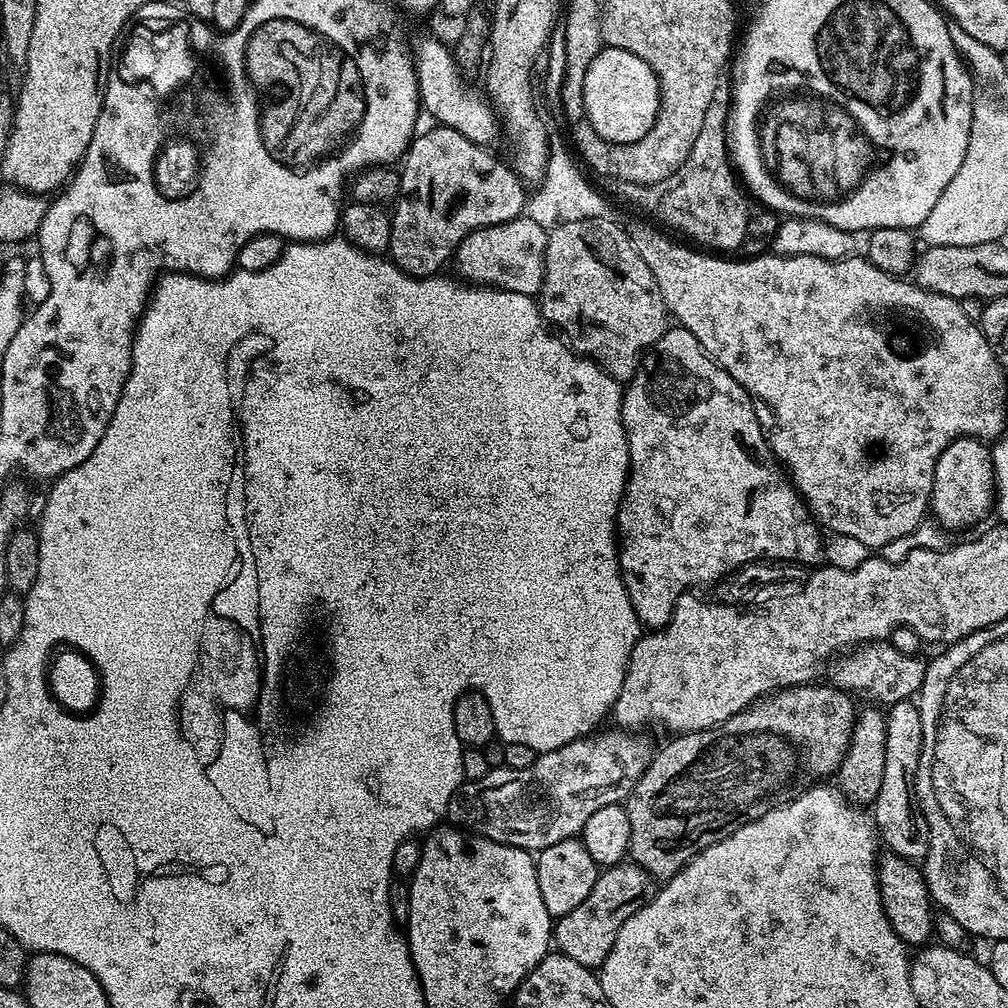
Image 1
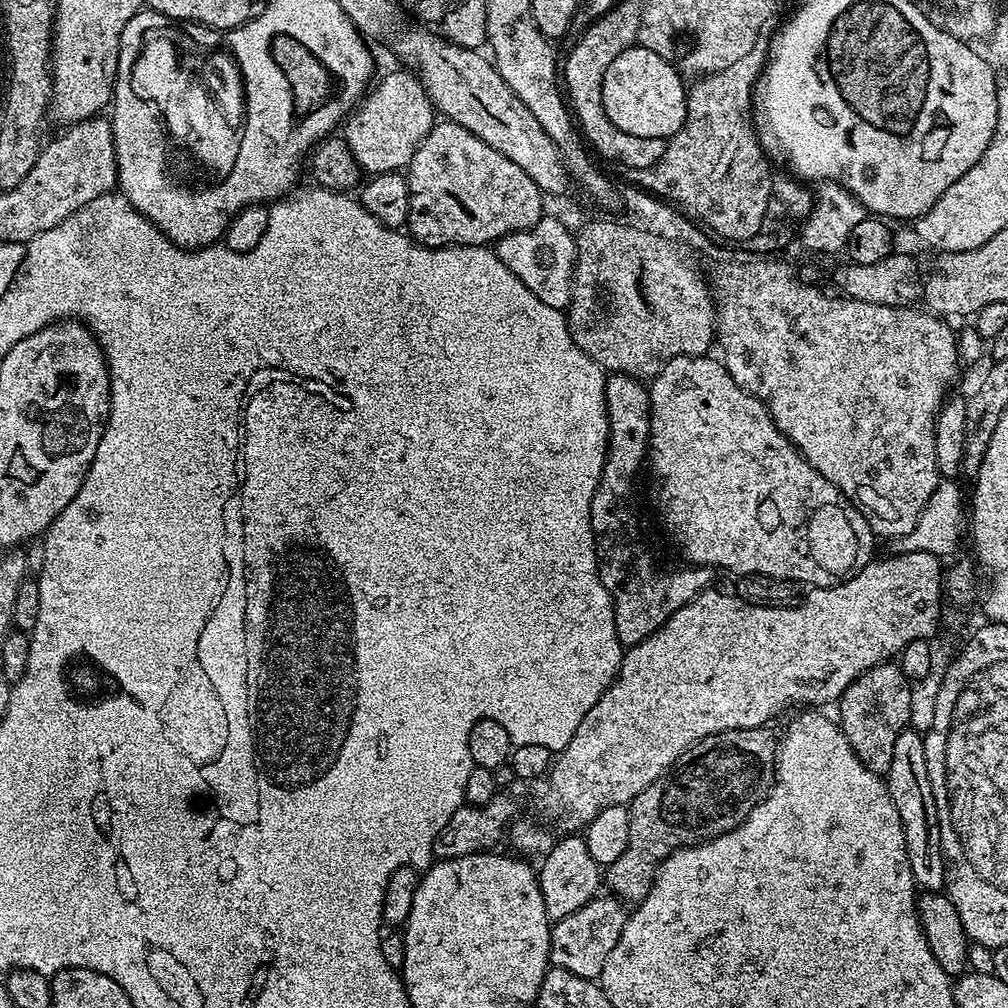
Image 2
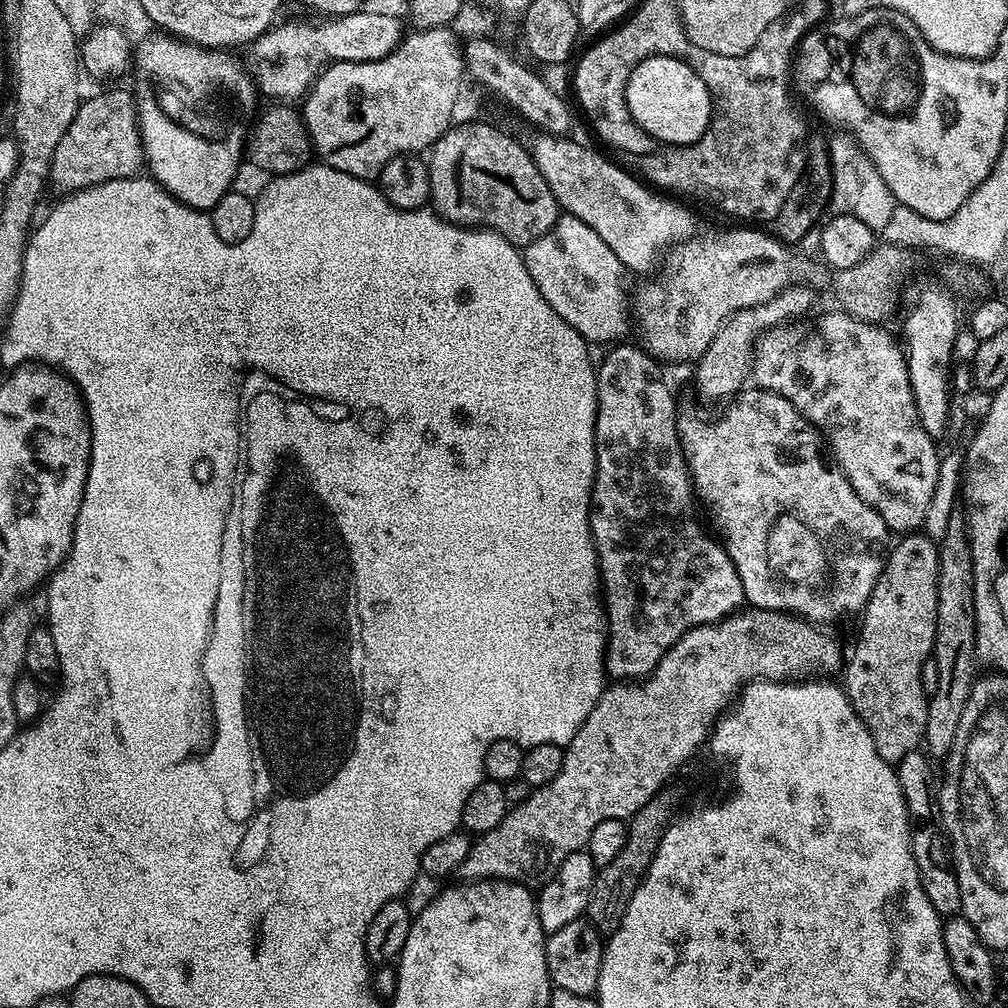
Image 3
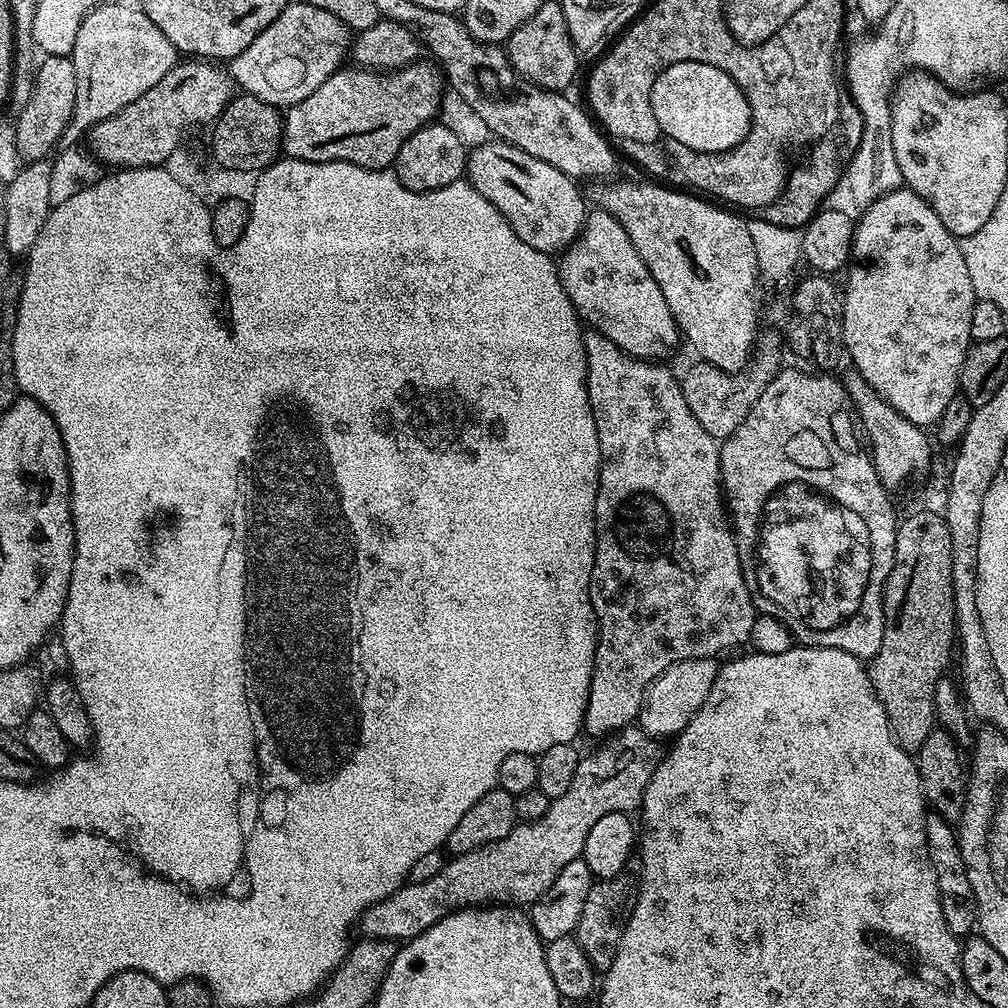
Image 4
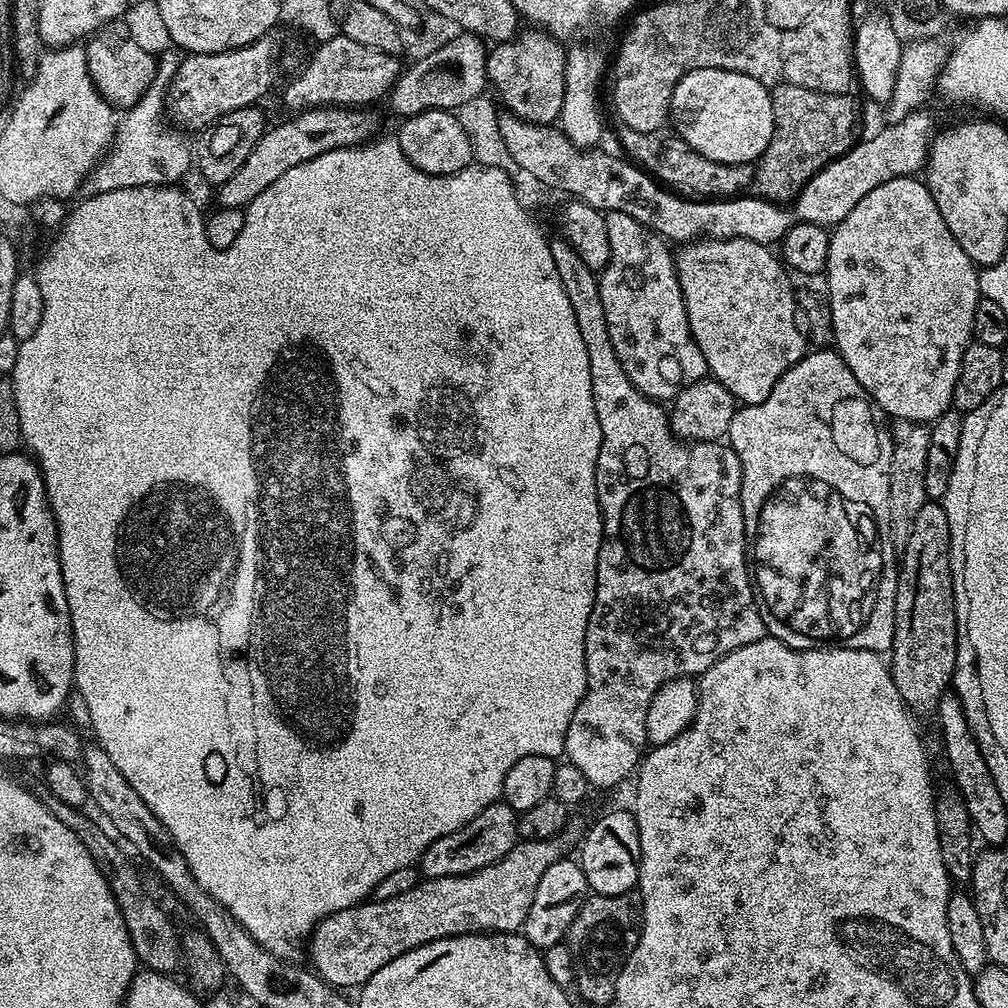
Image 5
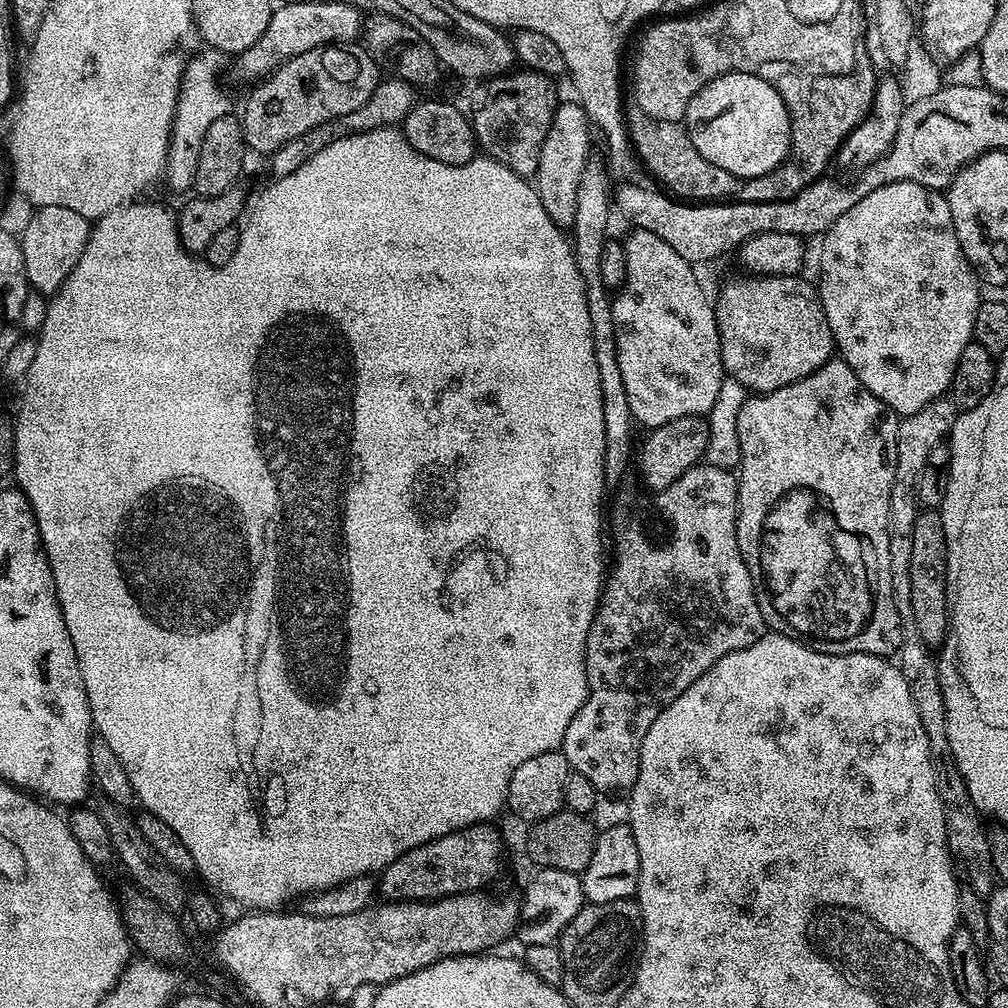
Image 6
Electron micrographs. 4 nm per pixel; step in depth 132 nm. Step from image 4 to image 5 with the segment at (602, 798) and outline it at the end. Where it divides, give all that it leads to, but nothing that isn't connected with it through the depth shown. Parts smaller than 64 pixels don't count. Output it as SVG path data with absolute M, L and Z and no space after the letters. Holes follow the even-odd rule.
M560 838L520 840L510 850L510 854L498 858L498 862L490 866L482 866L482 870L433 880L424 878L414 886L414 890L406 890L406 894L398 894L398 898L369 899L352 908L330 914L317 924L307 945L308 952L312 955L311 967L320 979L331 984L333 988L356 990L374 973L382 970L386 962L438 938L465 936L471 932L520 932L526 922L526 914L530 914L530 902L534 902L534 890L538 890L542 874L546 874L546 869L554 866L554 862L558 862L565 855L562 841Z

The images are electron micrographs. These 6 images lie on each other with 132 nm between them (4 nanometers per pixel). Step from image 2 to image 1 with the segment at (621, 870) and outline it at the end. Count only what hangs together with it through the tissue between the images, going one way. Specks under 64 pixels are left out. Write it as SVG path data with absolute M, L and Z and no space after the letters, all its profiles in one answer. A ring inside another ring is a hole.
M820 683L774 692L743 708L717 728L686 732L669 739L672 741L653 755L626 801L630 818L628 856L631 863L649 872L657 881L666 882L714 842L734 834L734 830L754 822L771 808L787 804L797 794L823 781L820 780L823 776L831 772L833 775L848 753L858 704L845 689Z

